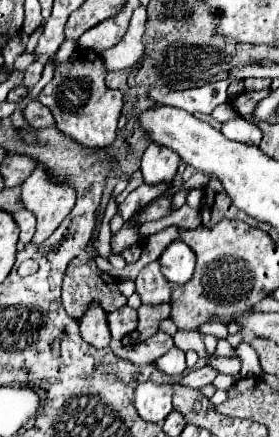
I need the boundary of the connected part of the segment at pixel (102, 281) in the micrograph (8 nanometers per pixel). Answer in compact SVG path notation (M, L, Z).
M75 257L69 263L63 281L65 311L79 319L91 301L101 303L107 313L127 305L127 297L119 291L119 281L119 277L111 277L99 271L95 259Z

